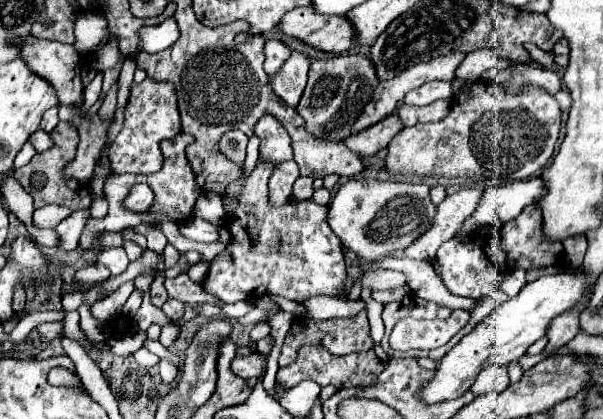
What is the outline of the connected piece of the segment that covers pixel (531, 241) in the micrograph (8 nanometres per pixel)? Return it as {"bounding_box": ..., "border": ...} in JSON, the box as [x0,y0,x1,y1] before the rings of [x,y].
{"bounding_box":[500,205,564,269],"border":[[[536,205],[522,209],[522,213],[502,225],[500,231],[504,251],[508,253],[507,266],[517,265],[524,269],[538,269],[556,265],[564,259],[564,247],[558,241],[550,241],[542,231],[542,213]]]}

